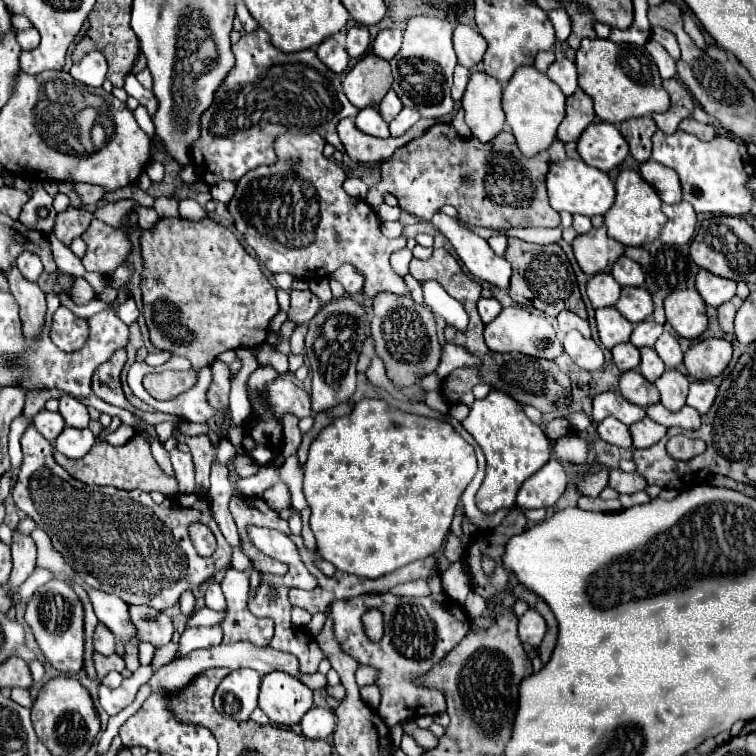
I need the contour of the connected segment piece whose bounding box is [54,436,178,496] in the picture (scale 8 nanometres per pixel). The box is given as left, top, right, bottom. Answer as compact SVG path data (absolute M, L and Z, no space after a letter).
M134 436L124 446L110 446L106 442L96 442L92 450L82 460L70 460L62 456L60 452L54 452L56 462L74 478L78 478L84 484L96 484L96 486L114 486L120 490L144 490L144 492L162 492L166 496L172 496L178 492L176 480L172 480L168 474L162 472L162 468L152 458L148 442L144 442L140 436Z

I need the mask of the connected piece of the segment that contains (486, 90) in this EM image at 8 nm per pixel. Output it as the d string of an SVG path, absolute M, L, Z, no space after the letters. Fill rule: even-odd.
M478 70L470 74L470 82L462 96L462 106L466 110L466 124L480 142L490 142L494 134L504 128L504 112L500 104L502 84Z

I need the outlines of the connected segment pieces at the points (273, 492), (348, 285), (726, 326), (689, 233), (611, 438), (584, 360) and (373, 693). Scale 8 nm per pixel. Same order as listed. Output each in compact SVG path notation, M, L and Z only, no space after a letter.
M276 484L264 492L264 502L272 506L272 510L286 510L290 508L290 492L284 484Z
M344 264L344 266L340 266L340 268L332 274L332 278L336 278L336 280L346 288L348 294L358 294L358 292L362 292L364 276L356 270L354 264Z
M734 296L730 302L724 302L722 306L718 306L718 324L726 334L734 332L732 322L734 322L734 314L740 306L742 306L742 300L738 296Z
M684 200L678 204L664 204L662 210L668 216L668 222L664 224L658 240L668 246L688 244L696 230L696 212L690 210Z
M606 418L598 424L598 434L602 440L616 444L620 448L630 448L632 446L632 436L626 424L618 422L616 418Z
M570 330L562 336L562 348L584 370L594 372L604 364L604 354L600 346L592 338L584 338L576 330Z
M376 684L362 686L362 688L360 688L360 696L362 696L364 702L368 702L370 708L374 708L374 710L378 708L378 704L380 704L380 690L378 690Z

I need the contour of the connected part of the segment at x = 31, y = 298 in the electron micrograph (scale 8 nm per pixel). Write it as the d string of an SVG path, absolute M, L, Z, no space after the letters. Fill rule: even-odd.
M12 264L4 276L8 280L10 294L20 304L20 314L22 314L26 338L36 338L42 324L44 324L44 312L46 312L44 292L38 288L38 284L26 280L20 274L20 270L16 268L16 264Z

